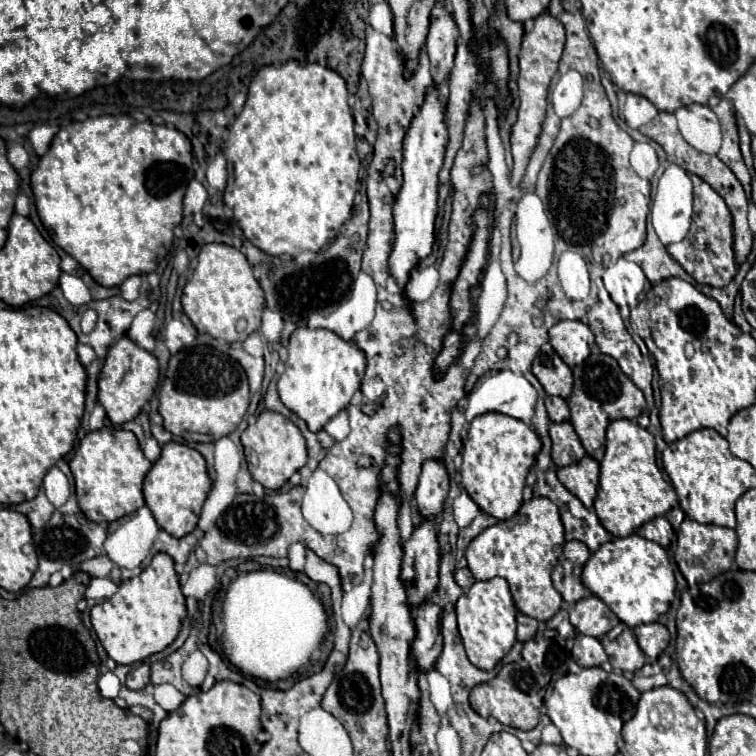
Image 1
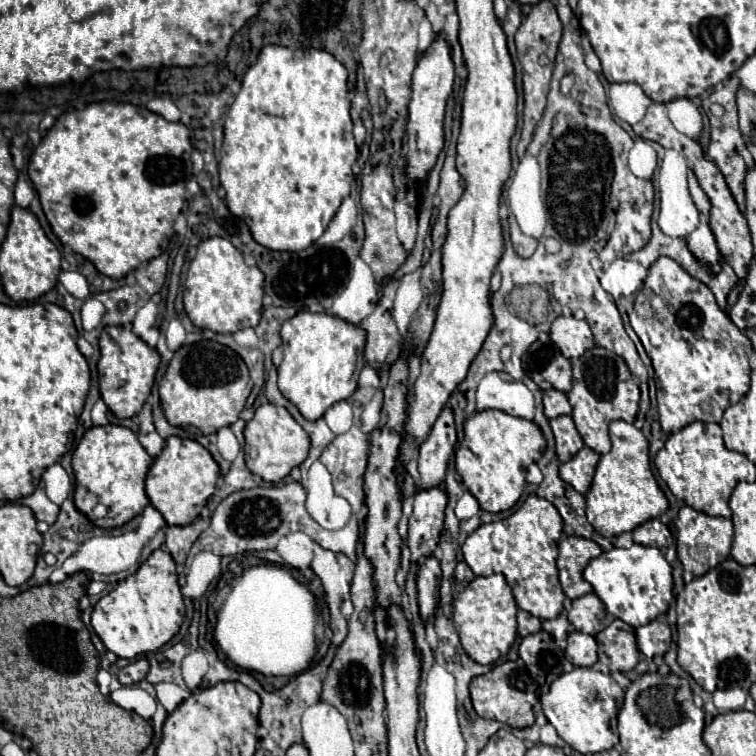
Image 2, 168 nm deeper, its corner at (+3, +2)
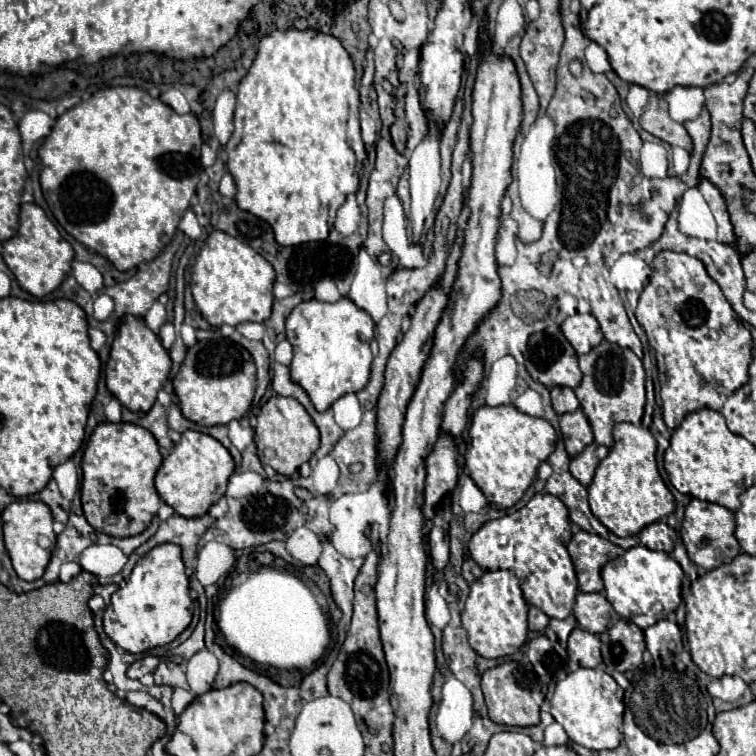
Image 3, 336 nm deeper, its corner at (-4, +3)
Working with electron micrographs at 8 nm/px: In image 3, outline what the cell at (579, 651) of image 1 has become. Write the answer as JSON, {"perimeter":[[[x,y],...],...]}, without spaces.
{"perimeter":[[[574,628],[568,636],[567,652],[569,659],[584,668],[596,668],[602,662],[600,638],[582,628]]]}

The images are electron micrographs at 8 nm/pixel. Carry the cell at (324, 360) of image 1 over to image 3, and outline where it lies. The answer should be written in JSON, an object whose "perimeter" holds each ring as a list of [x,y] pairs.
{"perimeter":[[[316,298],[300,302],[286,320],[286,336],[294,348],[294,360],[290,364],[292,380],[306,390],[318,412],[328,410],[340,396],[358,392],[368,384],[374,358],[370,348],[374,322],[350,298],[340,298],[334,304]]]}

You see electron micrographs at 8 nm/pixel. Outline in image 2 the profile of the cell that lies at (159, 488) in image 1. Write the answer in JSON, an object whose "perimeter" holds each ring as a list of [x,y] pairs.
{"perimeter":[[[169,437],[163,453],[153,461],[147,473],[145,491],[151,505],[165,517],[167,525],[185,527],[199,517],[207,499],[215,491],[217,479],[219,479],[219,465],[203,445],[191,439]]]}

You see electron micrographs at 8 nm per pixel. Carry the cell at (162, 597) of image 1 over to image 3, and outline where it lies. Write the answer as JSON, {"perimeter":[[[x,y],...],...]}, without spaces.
{"perimeter":[[[160,544],[134,566],[126,586],[112,594],[112,602],[104,610],[104,632],[132,654],[166,646],[192,622],[192,598],[188,590],[180,548],[176,544]]]}

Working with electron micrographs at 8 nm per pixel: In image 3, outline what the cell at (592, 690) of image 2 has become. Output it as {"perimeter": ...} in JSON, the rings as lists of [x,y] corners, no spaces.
{"perimeter":[[[597,667],[596,670],[592,668],[578,668],[576,672],[568,674],[564,680],[560,680],[556,684],[556,690],[554,690],[554,696],[550,700],[552,704],[552,716],[554,720],[566,730],[568,738],[588,750],[612,750],[620,744],[620,726],[622,726],[622,714],[624,714],[624,702],[622,702],[622,690],[620,686],[614,682],[614,678],[610,674]]]}

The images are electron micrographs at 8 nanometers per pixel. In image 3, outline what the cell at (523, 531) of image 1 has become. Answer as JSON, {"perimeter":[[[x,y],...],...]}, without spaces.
{"perimeter":[[[548,492],[536,494],[524,508],[490,520],[480,528],[468,544],[472,560],[482,570],[510,570],[518,576],[528,604],[540,608],[550,618],[568,618],[572,614],[578,580],[572,558],[566,550],[570,532],[570,516],[564,502]]]}

